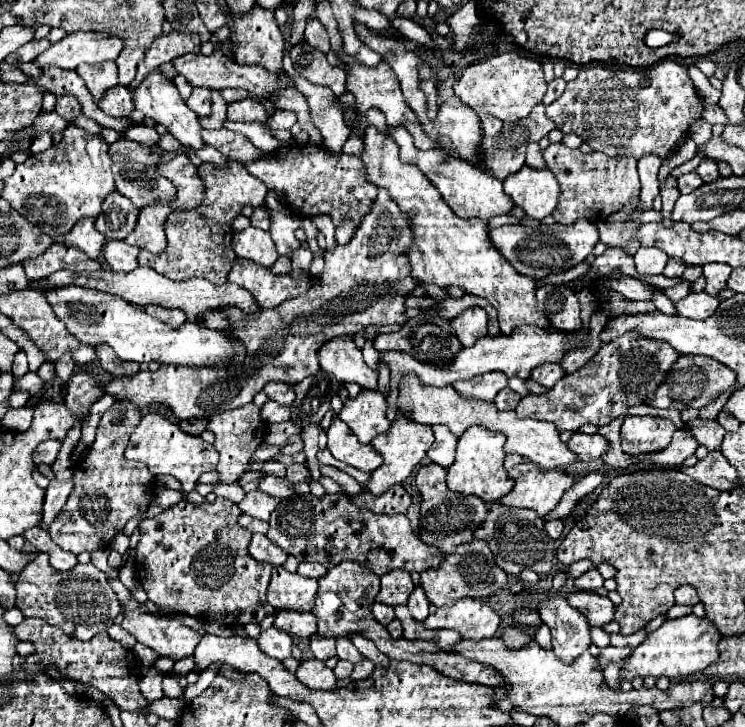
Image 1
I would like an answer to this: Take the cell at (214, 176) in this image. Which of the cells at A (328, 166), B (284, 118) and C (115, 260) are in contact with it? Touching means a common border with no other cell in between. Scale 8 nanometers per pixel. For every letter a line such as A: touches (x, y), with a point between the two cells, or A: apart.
A: touches (256, 177)
B: apart
C: touches (137, 256)

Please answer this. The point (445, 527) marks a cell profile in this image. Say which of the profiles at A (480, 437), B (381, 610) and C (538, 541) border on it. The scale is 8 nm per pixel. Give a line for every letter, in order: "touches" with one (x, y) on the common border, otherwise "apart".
A: touches (463, 493)
B: apart
C: touches (482, 523)

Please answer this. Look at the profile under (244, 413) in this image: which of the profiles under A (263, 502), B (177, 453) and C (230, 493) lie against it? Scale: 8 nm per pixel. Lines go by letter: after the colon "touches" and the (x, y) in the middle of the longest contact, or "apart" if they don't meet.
A: apart
B: touches (218, 455)
C: touches (226, 483)

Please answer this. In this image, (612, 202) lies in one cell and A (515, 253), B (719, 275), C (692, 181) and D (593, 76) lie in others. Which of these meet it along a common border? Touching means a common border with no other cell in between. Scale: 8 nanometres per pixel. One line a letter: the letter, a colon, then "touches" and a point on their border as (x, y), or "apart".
A: touches (576, 221)
B: apart
C: apart
D: touches (615, 156)

